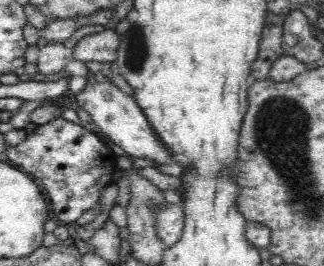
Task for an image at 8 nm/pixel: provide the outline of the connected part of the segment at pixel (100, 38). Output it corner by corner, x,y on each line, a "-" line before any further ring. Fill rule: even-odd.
105,29
81,38
73,48
73,59
78,61
115,61
120,34
114,29

